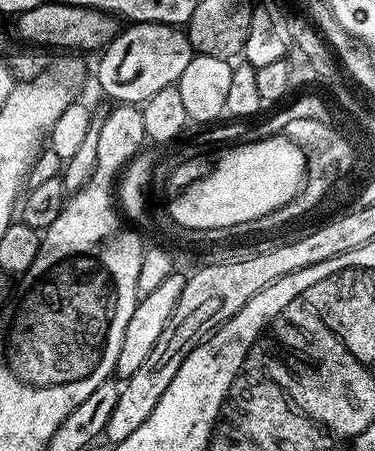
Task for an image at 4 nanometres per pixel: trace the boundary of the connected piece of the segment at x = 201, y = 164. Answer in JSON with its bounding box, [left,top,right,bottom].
[165,136,309,231]

